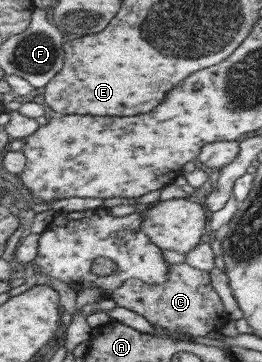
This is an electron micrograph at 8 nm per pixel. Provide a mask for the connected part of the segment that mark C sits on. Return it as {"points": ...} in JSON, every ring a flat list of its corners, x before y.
{"points":[[186,262,170,264,168,280,164,284,149,284,140,278,130,279,115,291,113,298,118,306,143,315,156,327,190,336,206,336,210,331,220,329,228,319,226,315,216,315,224,313,224,307,217,290,210,285,209,272,195,269]]}

